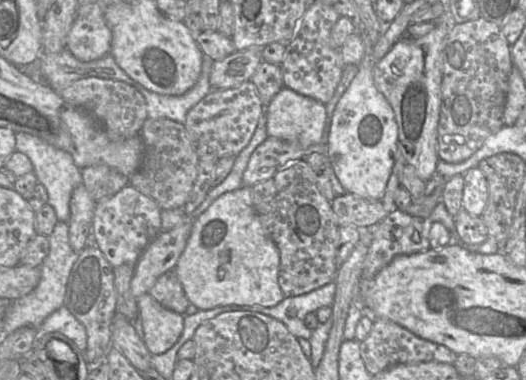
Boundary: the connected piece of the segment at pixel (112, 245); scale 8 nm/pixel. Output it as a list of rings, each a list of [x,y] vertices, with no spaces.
[[[130,183],[116,194],[96,203],[92,231],[98,248],[113,268],[122,264],[136,264],[148,244],[162,231],[161,208],[151,197]]]

